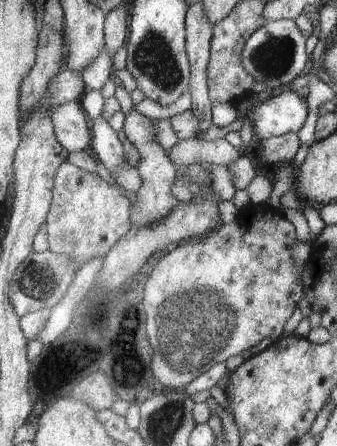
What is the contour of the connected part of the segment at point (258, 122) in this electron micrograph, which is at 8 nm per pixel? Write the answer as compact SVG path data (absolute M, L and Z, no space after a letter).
M290 89L272 93L266 99L255 97L254 108L252 108L252 111L248 115L253 126L253 131L262 142L268 138L283 136L290 132L298 134L303 126L305 126L309 116L310 107L307 100Z

